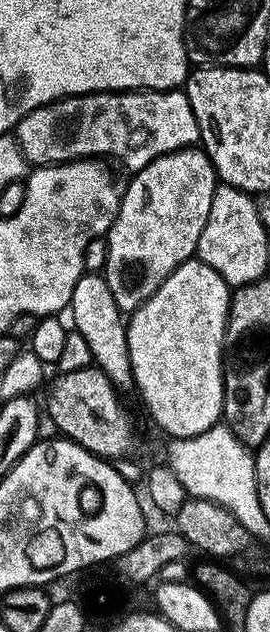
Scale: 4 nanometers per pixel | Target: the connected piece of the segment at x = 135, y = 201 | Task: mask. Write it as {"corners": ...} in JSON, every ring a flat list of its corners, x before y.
{"corners":[[200,148,175,150,166,156,157,156,150,164,146,164,146,168,135,171,129,178,132,179,129,180,128,187,125,185,120,195,118,216,106,235,108,255,102,271,106,284,110,284,110,292,114,292,114,300,118,304,120,313,125,316,131,316,143,302,150,300,150,296,154,296,154,292,158,292,158,288,162,288,166,276,170,276,170,272,174,272,174,268,178,268,195,255,198,248,198,236,202,236,202,228,206,228,206,216,210,216,210,200,214,200,214,192,218,185,216,169,212,166,212,161,209,160,207,154]]}

